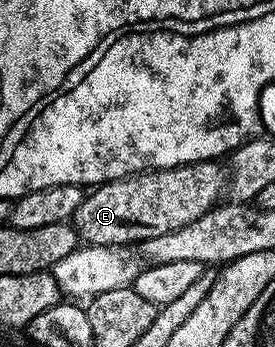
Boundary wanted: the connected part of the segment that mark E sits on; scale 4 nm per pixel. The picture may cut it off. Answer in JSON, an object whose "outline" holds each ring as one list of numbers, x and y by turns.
{"outline":[[208,159,198,163,188,163,182,167,142,171,140,175,128,175,125,179,116,179,110,183,100,184,86,194,85,199,75,209,71,220,77,231,77,238,82,244,90,247,124,247,140,245,151,237,163,237,163,233,175,233,183,225,191,225,203,213,212,211,218,206,220,195,227,191,227,171,220,162]]}

